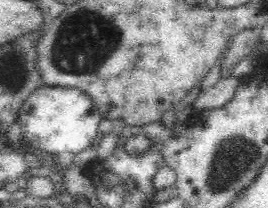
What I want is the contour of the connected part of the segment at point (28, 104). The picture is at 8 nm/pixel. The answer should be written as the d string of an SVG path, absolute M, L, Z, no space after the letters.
M43 86L30 93L25 102L17 109L17 123L21 127L22 138L36 147L50 153L61 155L64 152L74 154L84 150L87 146L94 145L101 134L99 121L102 115L95 103L81 89L67 89L67 87Z

